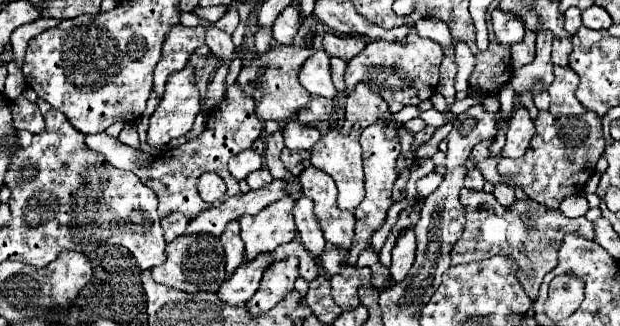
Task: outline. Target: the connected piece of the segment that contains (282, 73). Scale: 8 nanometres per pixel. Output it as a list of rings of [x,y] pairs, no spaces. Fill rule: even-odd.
[[[307,17],[289,47],[277,45],[241,69],[241,75],[237,77],[237,85],[255,99],[255,113],[259,119],[263,119],[263,121],[275,119],[275,121],[283,123],[285,119],[295,119],[297,111],[301,111],[309,103],[311,95],[309,95],[309,91],[305,91],[305,87],[301,87],[299,71],[301,71],[303,63],[315,51],[321,49],[323,35],[325,35],[325,27],[317,25],[317,19]]]

